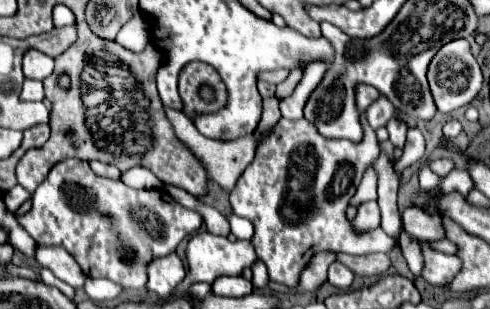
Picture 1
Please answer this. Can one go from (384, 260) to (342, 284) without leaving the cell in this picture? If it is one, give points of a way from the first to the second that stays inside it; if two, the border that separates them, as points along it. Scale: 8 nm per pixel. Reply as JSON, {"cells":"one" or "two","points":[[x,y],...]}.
{"cells":"two","points":[[336,261],[341,262],[341,264],[344,264],[347,268],[349,268],[349,270],[353,272],[354,277],[356,279]]}

